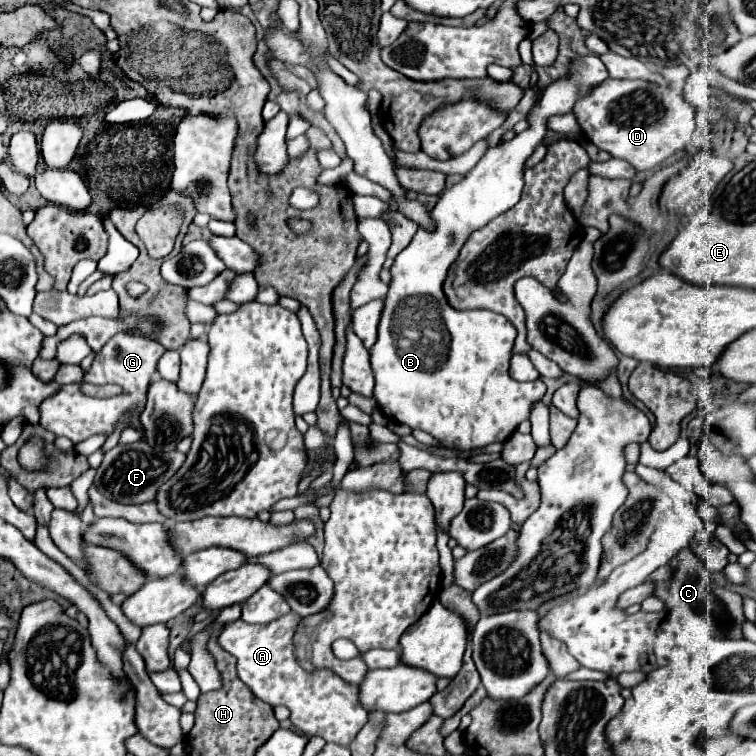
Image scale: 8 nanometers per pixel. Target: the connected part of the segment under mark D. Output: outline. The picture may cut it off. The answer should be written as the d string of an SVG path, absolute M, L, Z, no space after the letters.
M604 80L594 92L574 106L574 116L584 136L614 158L630 162L636 170L652 170L666 158L684 150L696 128L696 108L668 86L646 80Z

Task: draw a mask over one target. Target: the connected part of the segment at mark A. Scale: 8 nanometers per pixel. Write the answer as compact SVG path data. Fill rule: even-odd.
M290 612L270 624L230 622L222 628L218 644L238 660L238 678L270 706L288 706L292 724L306 736L320 736L326 742L348 746L368 720L368 712L358 700L358 686L346 684L330 670L306 672L296 658L294 632L300 616Z

